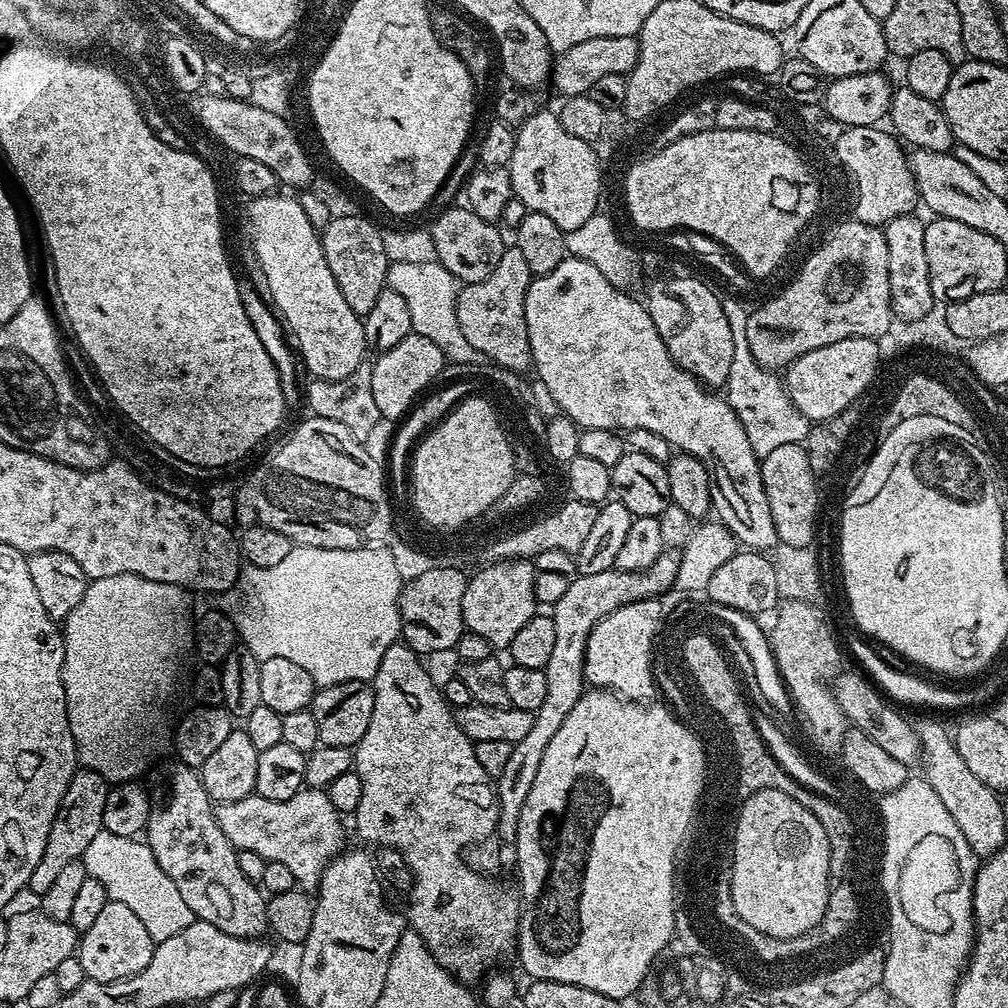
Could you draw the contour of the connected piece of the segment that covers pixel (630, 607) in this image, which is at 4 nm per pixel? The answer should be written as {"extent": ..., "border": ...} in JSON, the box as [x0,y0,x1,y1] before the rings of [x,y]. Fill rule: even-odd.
{"extent":[584,599,662,702],"border":[[[659,599],[639,600],[611,612],[588,636],[588,655],[584,679],[589,685],[611,690],[632,702],[644,702],[654,692],[652,639],[660,624],[662,604]]]}

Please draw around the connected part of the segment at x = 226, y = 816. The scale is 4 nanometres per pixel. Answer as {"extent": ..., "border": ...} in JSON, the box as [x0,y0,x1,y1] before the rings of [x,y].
{"extent":[214,788,345,890],"border":[[[318,788],[302,790],[283,802],[253,794],[238,802],[216,804],[214,811],[217,822],[233,846],[258,854],[266,862],[273,860],[290,866],[297,885],[304,890],[319,885],[324,871],[345,847],[341,813],[328,792]]]}

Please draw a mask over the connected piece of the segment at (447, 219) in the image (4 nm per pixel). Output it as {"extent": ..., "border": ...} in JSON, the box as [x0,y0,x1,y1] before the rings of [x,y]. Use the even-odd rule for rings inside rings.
{"extent":[430,206,506,285],"border":[[[448,206],[430,227],[436,250],[435,259],[443,268],[450,270],[457,281],[465,285],[482,282],[490,274],[490,270],[498,266],[506,247],[506,241],[500,237],[498,229],[496,224],[478,218],[478,214],[468,208]]]}

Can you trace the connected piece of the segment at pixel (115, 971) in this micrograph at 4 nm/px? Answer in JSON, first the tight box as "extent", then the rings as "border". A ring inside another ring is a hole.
{"extent":[78,900,154,984],"border":[[[109,900],[94,926],[79,937],[78,955],[87,979],[113,984],[116,980],[127,980],[129,976],[138,975],[152,960],[153,947],[154,941],[150,934],[146,934],[146,926],[142,926],[138,914],[134,914],[130,906],[122,906],[122,902]]]}

